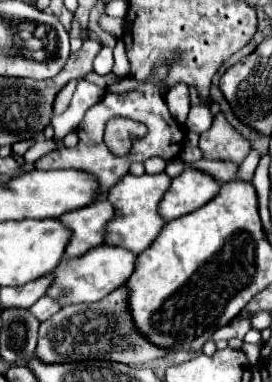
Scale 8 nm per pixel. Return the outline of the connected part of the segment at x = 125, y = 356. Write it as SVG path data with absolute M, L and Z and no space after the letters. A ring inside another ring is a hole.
M115 289L111 295L95 303L79 303L75 307L63 307L51 319L43 321L39 327L37 357L43 363L67 363L67 361L115 361L123 365L143 365L157 357L167 355L163 347L147 343L143 335L135 331L131 323L131 311L127 311L127 289Z

